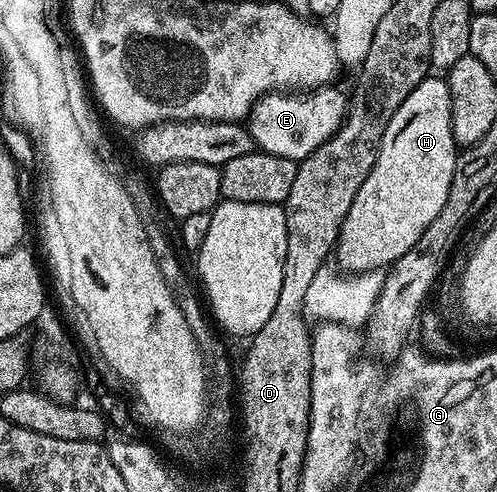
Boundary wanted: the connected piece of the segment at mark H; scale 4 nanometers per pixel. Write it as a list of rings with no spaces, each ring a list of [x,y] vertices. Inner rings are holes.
[[[428,75],[421,83],[417,83],[417,87],[413,87],[413,91],[409,91],[409,99],[405,99],[405,103],[401,103],[401,107],[397,107],[393,119],[389,119],[389,127],[385,127],[385,139],[381,139],[377,163],[373,163],[373,171],[369,171],[365,183],[361,183],[361,191],[357,191],[357,195],[353,199],[353,207],[349,207],[349,211],[345,215],[343,226],[339,232],[339,240],[333,250],[334,260],[339,260],[340,266],[338,265],[338,268],[344,274],[374,273],[386,270],[394,265],[397,259],[401,259],[401,255],[405,255],[405,251],[413,248],[417,243],[417,239],[421,239],[421,235],[425,235],[425,227],[429,227],[429,223],[433,223],[433,219],[437,219],[437,214],[441,212],[441,207],[445,207],[445,199],[449,199],[449,191],[451,190],[453,175],[455,174],[455,164],[459,162],[460,154],[457,152],[457,146],[453,139],[451,92],[446,80],[442,76],[435,76],[439,75]]]

